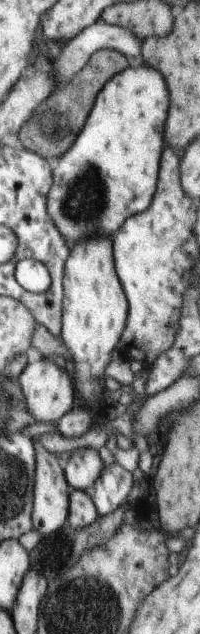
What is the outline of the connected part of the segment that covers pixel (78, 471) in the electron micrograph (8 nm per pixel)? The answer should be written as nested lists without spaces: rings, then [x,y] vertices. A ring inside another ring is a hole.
[[[76,449],[65,462],[65,475],[71,490],[83,490],[90,496],[94,483],[103,469],[99,454],[94,449]]]

